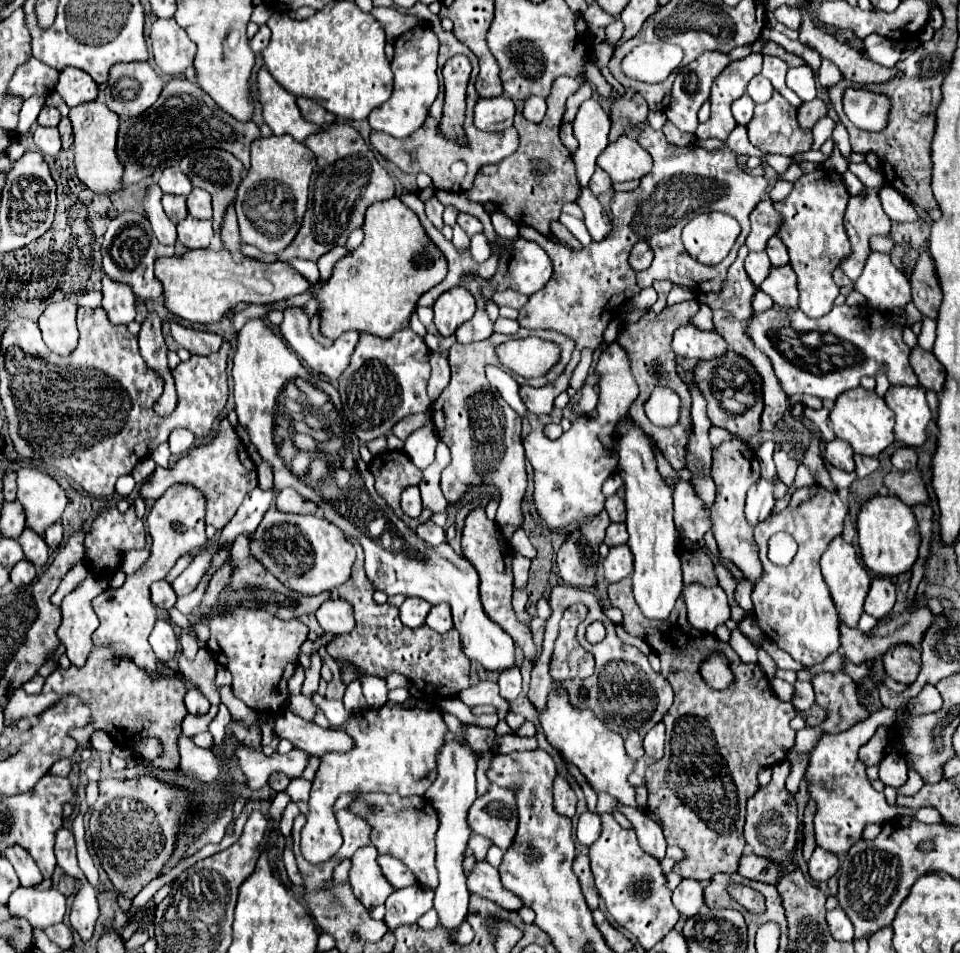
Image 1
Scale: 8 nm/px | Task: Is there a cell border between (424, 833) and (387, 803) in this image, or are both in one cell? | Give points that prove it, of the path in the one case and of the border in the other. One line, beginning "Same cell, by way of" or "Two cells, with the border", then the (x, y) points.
Same cell, by way of (400, 827)

